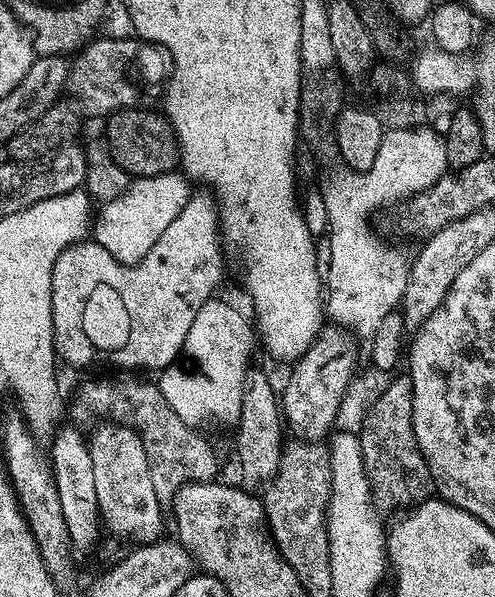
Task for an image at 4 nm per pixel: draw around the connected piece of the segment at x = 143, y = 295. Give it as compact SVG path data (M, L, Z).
M191 193L188 204L182 209L180 216L176 216L176 220L172 220L172 224L168 224L168 232L164 232L164 236L160 236L160 240L156 240L156 244L152 244L150 251L134 266L120 264L114 259L112 252L108 252L108 248L104 248L93 240L74 243L56 260L56 264L52 268L52 318L54 320L54 349L61 361L63 358L70 366L90 366L93 362L107 362L110 366L123 366L122 370L126 372L140 372L136 370L161 372L178 361L184 340L192 328L192 320L196 320L203 304L215 297L214 289L217 288L218 281L222 278L223 247L220 245L220 219L216 202L209 193L201 193Z

